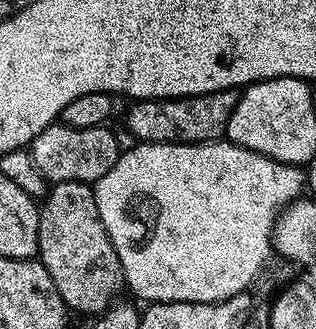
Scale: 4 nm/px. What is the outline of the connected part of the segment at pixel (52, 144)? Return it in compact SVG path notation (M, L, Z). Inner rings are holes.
M63 122L52 123L39 137L35 137L27 150L33 158L35 169L43 173L43 177L50 184L63 181L79 181L90 185L97 183L103 173L111 170L117 158L121 156L123 148L117 144L116 134L108 126L95 129L75 129Z

